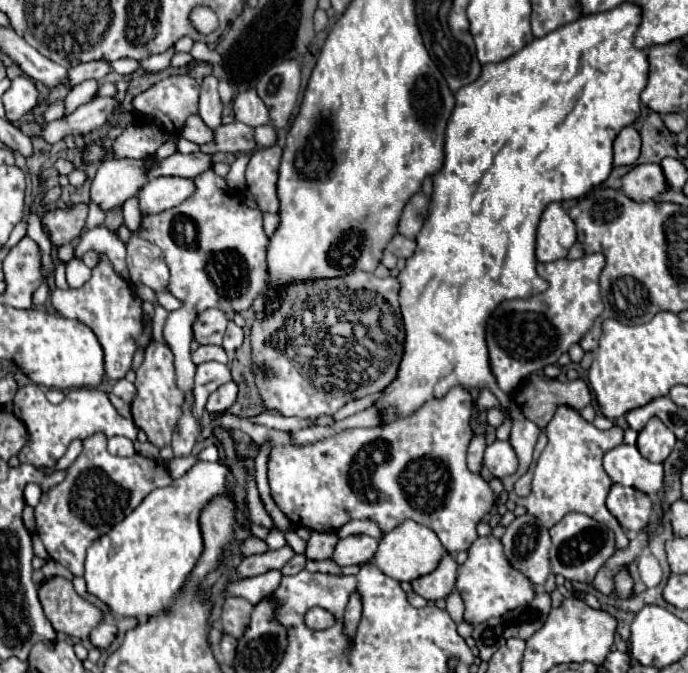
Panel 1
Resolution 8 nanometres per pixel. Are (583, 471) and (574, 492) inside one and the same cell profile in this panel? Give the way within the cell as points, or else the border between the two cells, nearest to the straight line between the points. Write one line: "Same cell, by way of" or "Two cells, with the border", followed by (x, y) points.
Same cell, by way of (576, 482)

